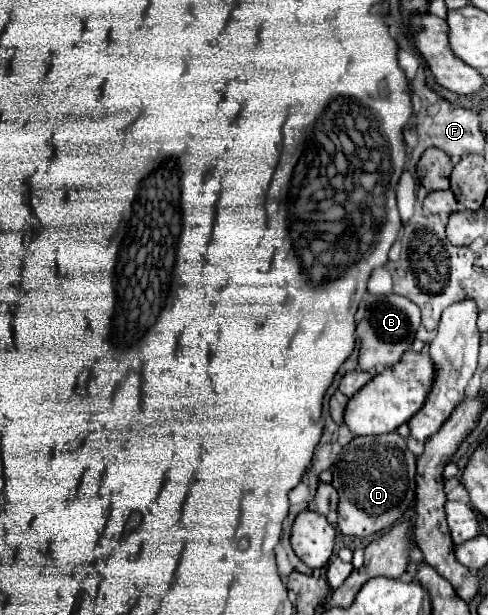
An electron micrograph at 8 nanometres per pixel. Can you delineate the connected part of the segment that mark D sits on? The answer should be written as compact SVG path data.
M396 431L388 435L374 435L374 437L354 437L346 447L342 447L338 455L338 463L332 467L332 485L338 489L340 503L338 503L338 529L344 535L354 537L368 537L384 527L392 527L412 505L414 501L414 473L416 473L416 457L408 451L408 443Z

